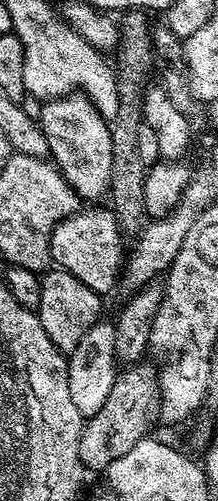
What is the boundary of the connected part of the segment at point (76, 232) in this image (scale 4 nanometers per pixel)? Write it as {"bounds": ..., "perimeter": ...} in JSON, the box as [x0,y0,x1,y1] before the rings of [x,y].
{"bounds":[50,207,126,295],"perimeter":[[[88,207],[68,219],[61,221],[50,236],[51,260],[61,269],[68,272],[94,293],[106,295],[106,292],[119,284],[126,258],[124,233],[121,222],[111,208]]]}

